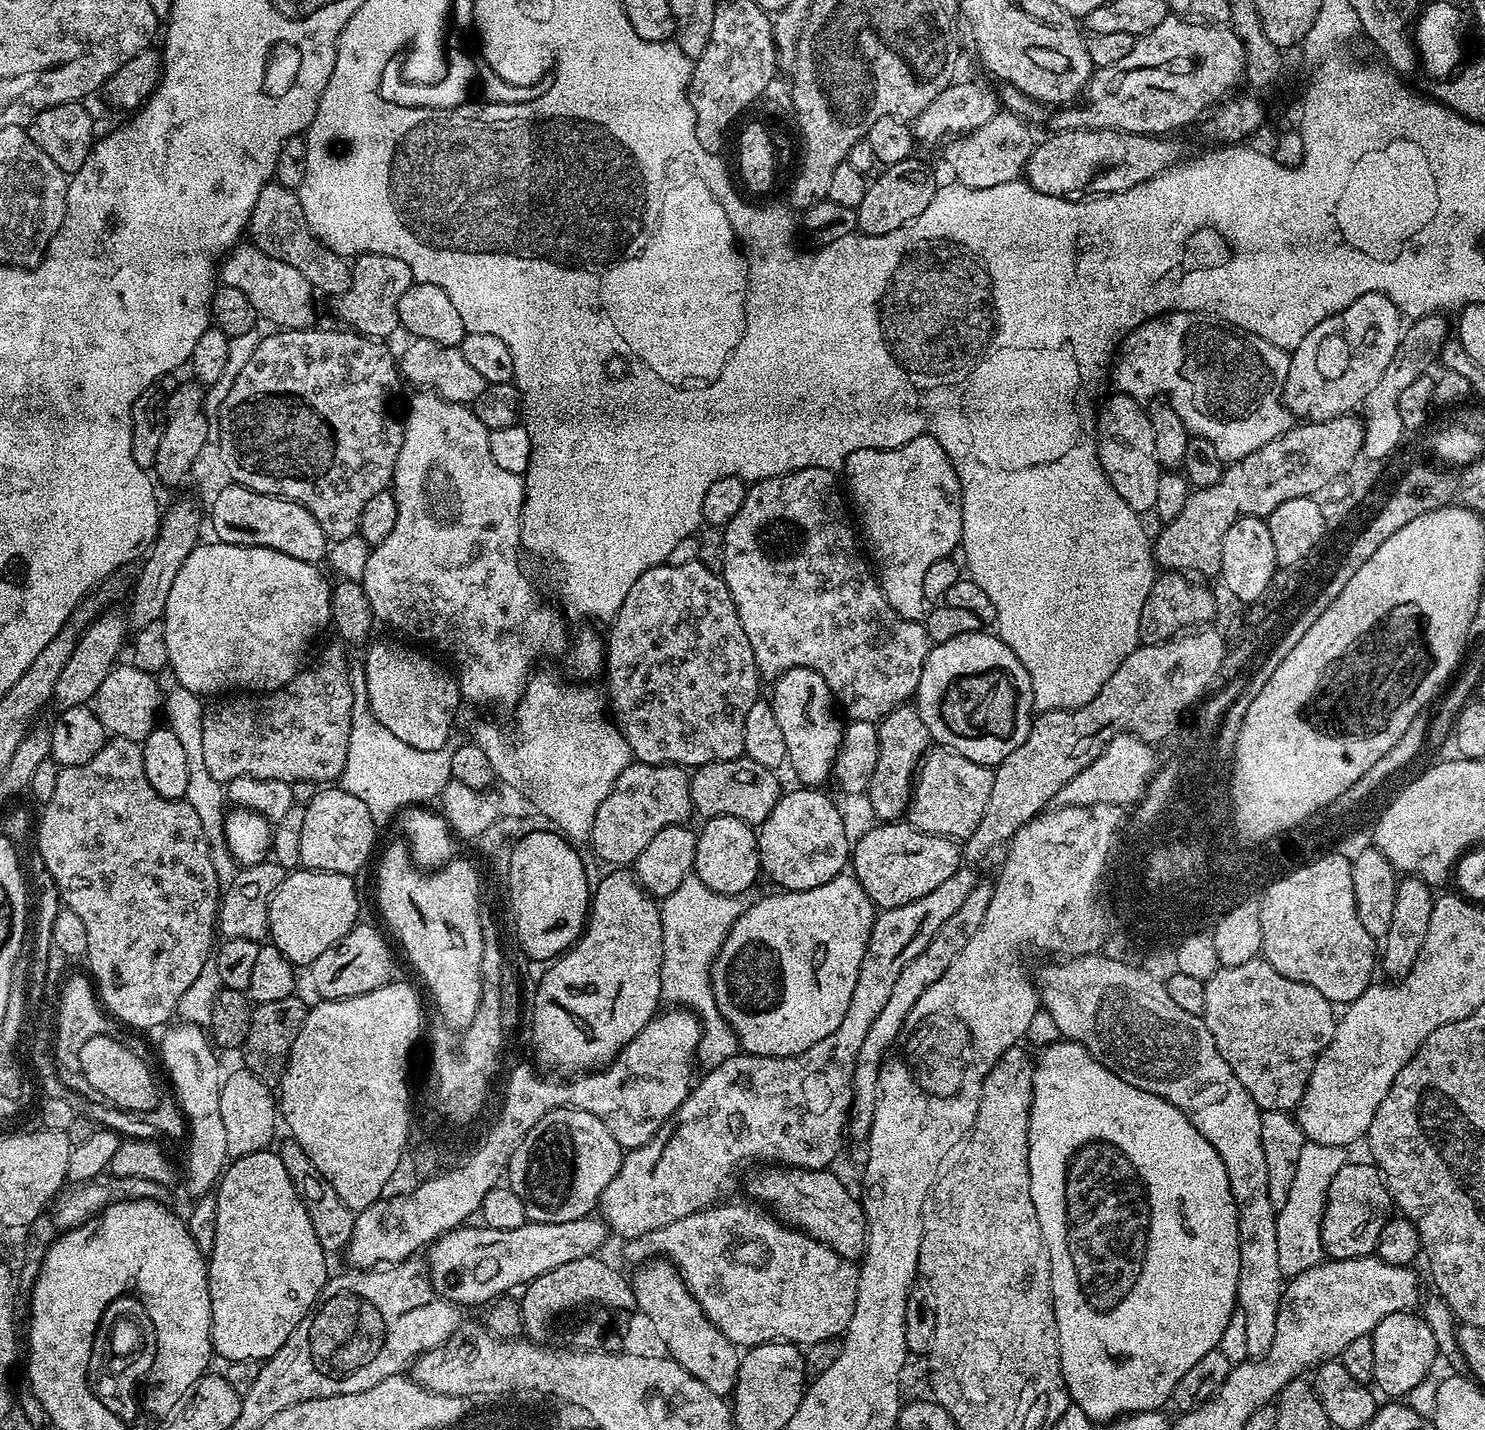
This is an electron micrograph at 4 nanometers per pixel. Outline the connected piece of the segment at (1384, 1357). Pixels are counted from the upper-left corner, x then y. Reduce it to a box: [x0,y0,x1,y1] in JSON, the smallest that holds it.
[1370,1311,1438,1397]

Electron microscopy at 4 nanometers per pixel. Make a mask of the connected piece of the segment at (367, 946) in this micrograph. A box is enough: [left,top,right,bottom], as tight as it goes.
[310,922,392,1000]

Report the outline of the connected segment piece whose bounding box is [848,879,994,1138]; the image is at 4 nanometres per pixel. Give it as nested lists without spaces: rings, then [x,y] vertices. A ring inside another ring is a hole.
[[[981,879],[974,886],[974,890],[966,896],[966,902],[955,912],[951,918],[946,918],[942,926],[930,938],[930,946],[918,954],[918,958],[913,958],[902,966],[902,974],[898,974],[898,982],[894,982],[894,990],[890,994],[886,1006],[878,1013],[878,1018],[874,1018],[873,1025],[866,1032],[866,1039],[862,1042],[861,1049],[858,1050],[858,1062],[854,1066],[854,1078],[852,1079],[852,1106],[848,1110],[848,1123],[850,1132],[860,1138],[867,1137],[874,1122],[874,1106],[876,1105],[876,1095],[878,1094],[878,1082],[880,1081],[880,1065],[883,1064],[885,1056],[892,1050],[892,1043],[898,1038],[902,1026],[906,1022],[906,1014],[914,1010],[914,1002],[950,970],[950,962],[962,954],[962,949],[966,942],[970,942],[970,937],[982,926],[982,918],[986,918],[986,910],[990,906],[992,897],[993,881],[991,879]]]

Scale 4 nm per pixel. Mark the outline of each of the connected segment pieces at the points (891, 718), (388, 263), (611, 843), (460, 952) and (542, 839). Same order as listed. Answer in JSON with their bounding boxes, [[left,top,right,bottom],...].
[[866,703,930,822],[335,252,413,338],[590,764,694,866],[375,842,482,1024],[512,831,590,955]]

